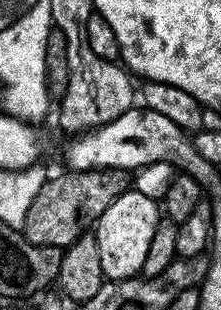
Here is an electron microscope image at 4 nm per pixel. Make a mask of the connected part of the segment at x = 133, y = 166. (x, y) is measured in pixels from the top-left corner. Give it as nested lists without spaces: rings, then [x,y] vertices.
[[[132,107],[126,109],[120,117],[105,123],[99,129],[89,129],[78,134],[67,145],[67,161],[72,170],[85,169],[121,169],[124,171],[138,171],[153,163],[172,163],[173,157],[167,153],[183,153],[189,149],[188,134],[173,119],[165,119],[165,115],[157,115],[157,111],[146,107]]]

